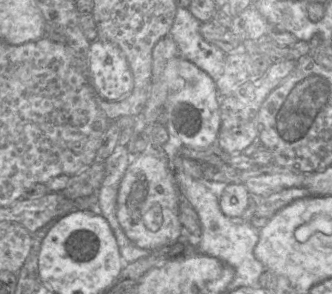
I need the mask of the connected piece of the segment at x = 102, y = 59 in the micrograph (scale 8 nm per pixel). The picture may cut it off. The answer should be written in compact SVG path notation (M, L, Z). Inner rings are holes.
M90 41L87 52L87 80L95 94L107 101L117 101L132 89L133 78L123 52L114 44Z

